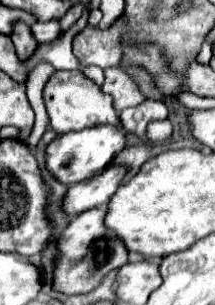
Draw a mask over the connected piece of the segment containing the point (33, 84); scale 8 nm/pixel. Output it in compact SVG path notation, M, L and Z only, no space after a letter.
M38 62L38 66L34 66L34 70L28 74L28 80L26 80L26 94L28 94L32 110L36 112L34 130L32 130L30 138L26 140L26 144L30 148L34 148L38 144L38 140L42 138L42 134L44 134L44 130L48 126L48 114L46 114L42 90L44 90L44 84L48 82L48 78L52 74L54 74L54 66L50 66L48 62Z

